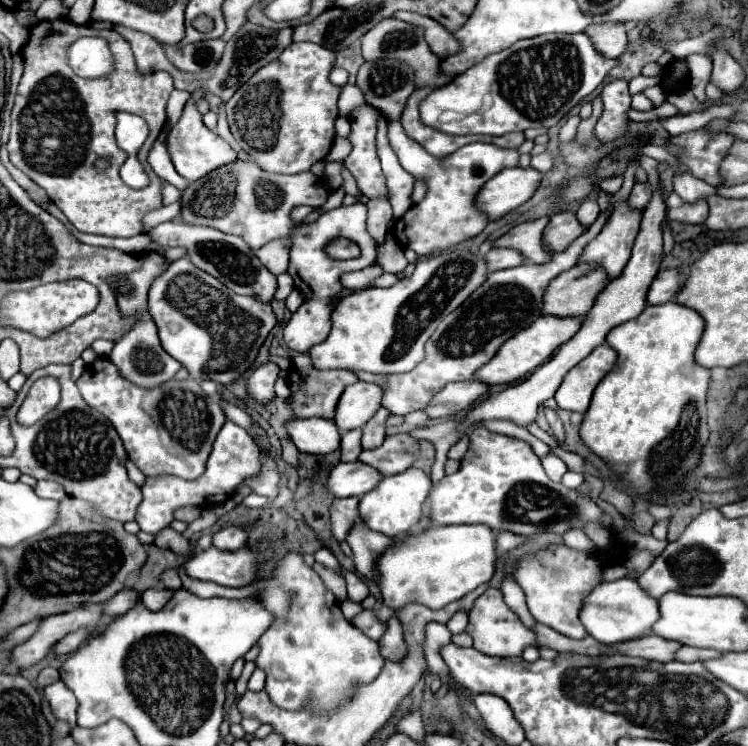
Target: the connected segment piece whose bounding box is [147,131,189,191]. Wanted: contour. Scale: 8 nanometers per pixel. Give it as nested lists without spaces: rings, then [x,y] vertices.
[[[165,131],[157,137],[153,149],[149,151],[147,161],[149,161],[149,165],[153,167],[153,171],[155,171],[161,179],[169,181],[169,183],[175,185],[179,191],[185,191],[185,189],[189,187],[189,183],[175,171],[175,167],[173,167],[173,163],[171,163],[169,149],[167,149],[167,133],[165,133]]]

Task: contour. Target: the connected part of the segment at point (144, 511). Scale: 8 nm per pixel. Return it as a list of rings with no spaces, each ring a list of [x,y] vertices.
[[[227,421],[223,425],[223,429],[219,431],[215,443],[213,443],[213,451],[209,455],[205,473],[201,477],[197,477],[195,481],[177,479],[173,475],[159,475],[159,477],[147,477],[145,479],[145,485],[141,487],[143,501],[137,509],[135,521],[139,523],[141,531],[155,535],[173,521],[173,513],[179,507],[187,507],[187,505],[195,505],[201,509],[215,507],[215,503],[227,501],[245,479],[257,475],[259,471],[261,471],[259,447],[255,445],[251,435],[243,427],[235,425],[233,421]]]

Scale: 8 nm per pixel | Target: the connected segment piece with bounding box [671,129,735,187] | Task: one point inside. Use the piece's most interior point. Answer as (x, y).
(704, 150)

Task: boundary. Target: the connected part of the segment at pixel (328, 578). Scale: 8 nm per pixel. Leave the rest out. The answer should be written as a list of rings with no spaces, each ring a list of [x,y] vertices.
[[[315,563],[313,565],[313,571],[323,579],[323,583],[327,585],[327,589],[331,589],[335,593],[335,597],[339,601],[345,601],[347,599],[347,587],[345,587],[345,579],[341,575],[337,575],[335,571],[327,569],[325,565],[321,567],[321,563]]]

